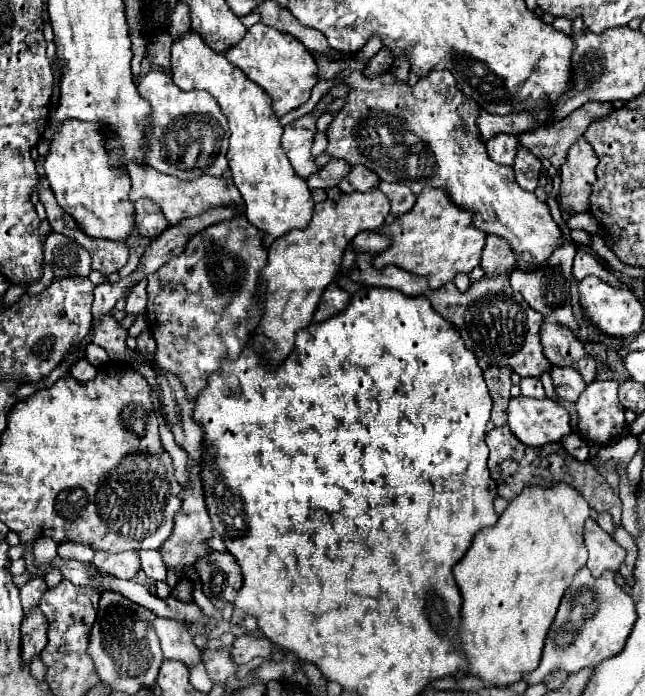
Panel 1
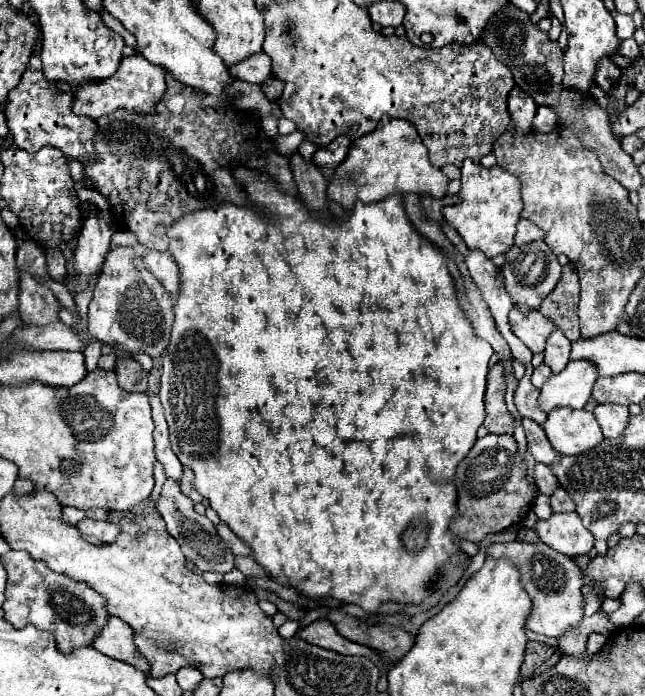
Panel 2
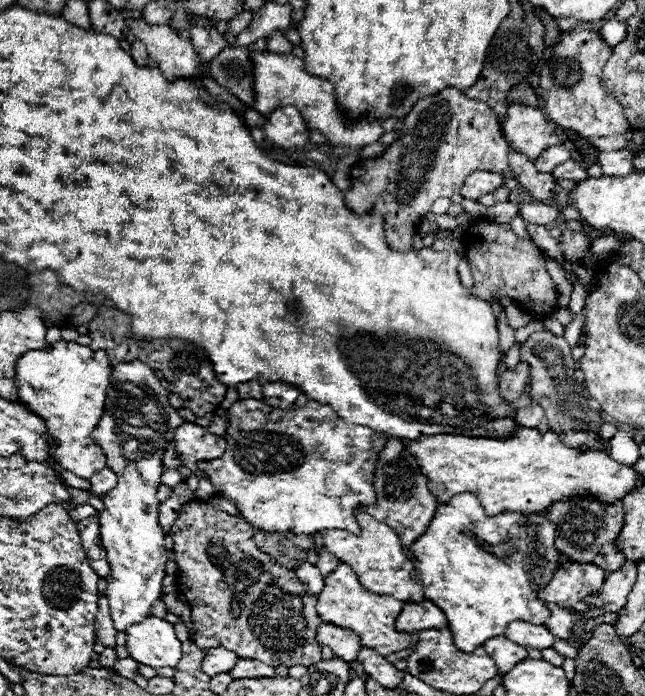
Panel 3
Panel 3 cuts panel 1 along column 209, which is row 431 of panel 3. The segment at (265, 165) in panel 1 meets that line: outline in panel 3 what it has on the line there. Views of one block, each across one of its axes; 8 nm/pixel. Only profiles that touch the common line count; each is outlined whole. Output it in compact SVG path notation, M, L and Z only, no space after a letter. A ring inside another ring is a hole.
M54 342L48 350L30 350L22 354L20 362L16 362L16 376L14 384L18 388L18 398L36 412L46 422L46 432L54 440L58 440L58 446L52 448L54 458L70 472L74 472L80 478L88 478L94 472L100 472L106 468L106 456L100 450L100 446L94 444L92 430L96 428L102 412L104 412L104 398L108 390L108 378L110 378L112 364L108 360L108 354L104 350L90 350L88 346L76 344L76 342Z

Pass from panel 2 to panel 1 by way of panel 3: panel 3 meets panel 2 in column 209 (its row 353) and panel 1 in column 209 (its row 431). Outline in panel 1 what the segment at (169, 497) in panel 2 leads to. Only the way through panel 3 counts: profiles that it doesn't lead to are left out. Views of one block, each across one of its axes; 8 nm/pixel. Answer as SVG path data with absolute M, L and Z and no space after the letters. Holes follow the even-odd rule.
M210 552L208 556L200 558L196 562L196 572L198 572L198 578L202 582L202 590L204 594L216 604L216 606L224 606L228 602L234 602L240 586L242 586L242 570L236 562L236 558L230 554L230 552Z

